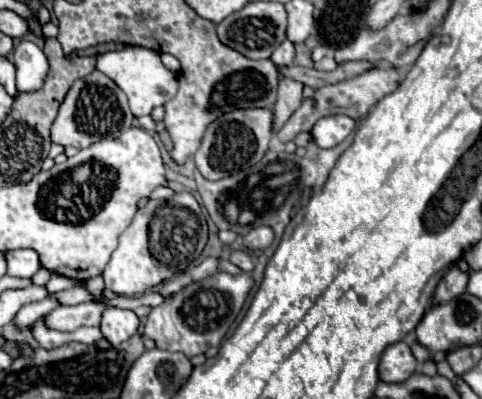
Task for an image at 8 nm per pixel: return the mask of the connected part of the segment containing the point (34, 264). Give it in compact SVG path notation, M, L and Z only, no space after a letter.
M10 250L6 252L6 262L8 262L8 276L14 278L30 278L40 268L34 250Z

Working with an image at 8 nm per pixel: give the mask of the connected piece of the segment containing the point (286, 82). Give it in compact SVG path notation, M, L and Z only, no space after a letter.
M282 78L278 84L278 100L274 104L274 132L282 128L282 124L296 112L296 108L302 104L302 84L294 82L290 78Z

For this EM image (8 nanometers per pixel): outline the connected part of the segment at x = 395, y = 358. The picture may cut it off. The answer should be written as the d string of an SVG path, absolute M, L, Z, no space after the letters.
M396 342L384 350L378 366L378 376L384 382L404 382L416 372L416 366L418 362L412 356L408 344Z

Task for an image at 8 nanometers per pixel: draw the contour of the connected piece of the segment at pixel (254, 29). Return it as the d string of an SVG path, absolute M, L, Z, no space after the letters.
M248 2L242 10L226 16L216 26L218 40L252 60L266 60L286 40L286 10L280 2Z

